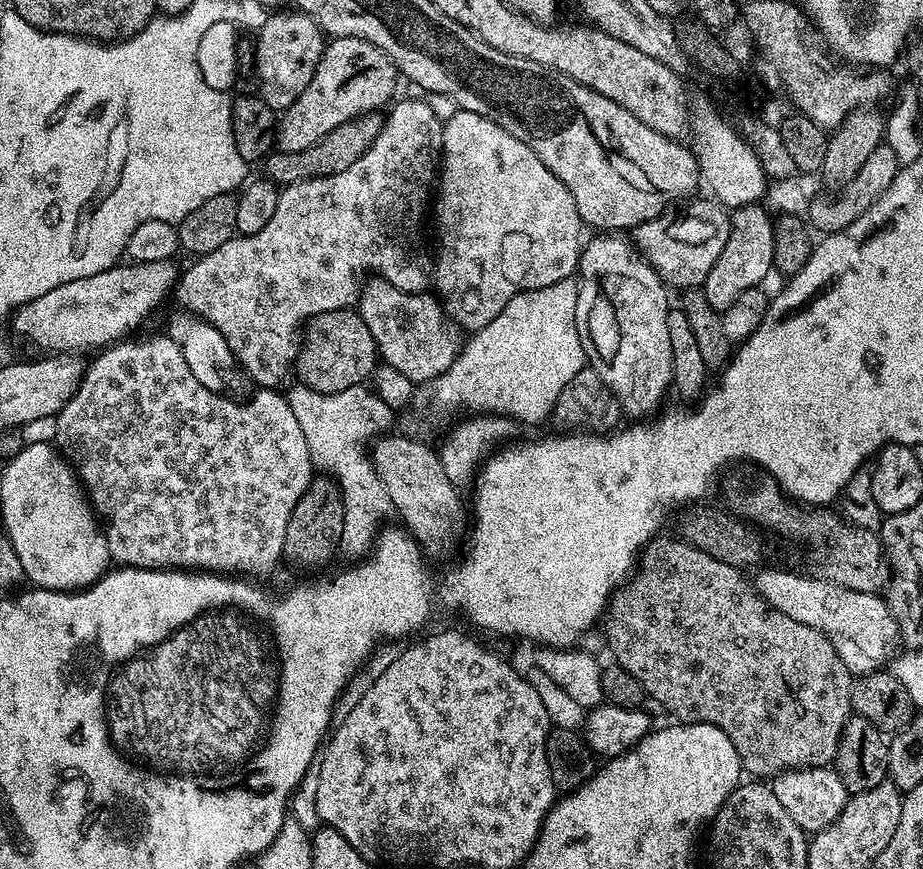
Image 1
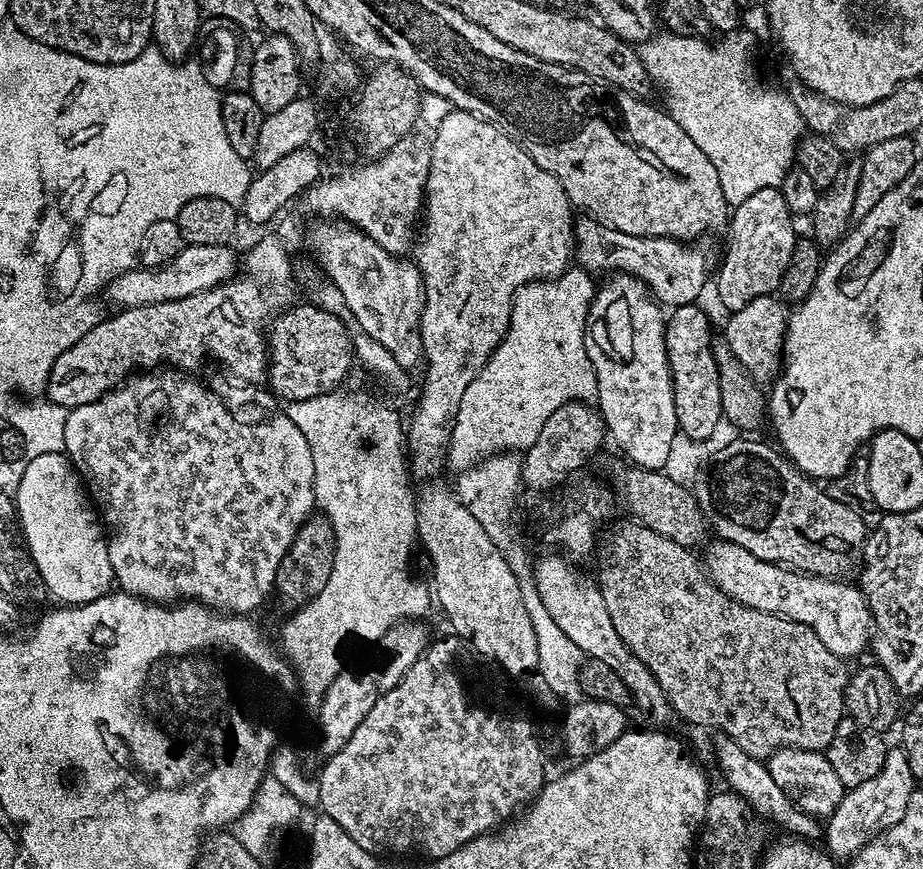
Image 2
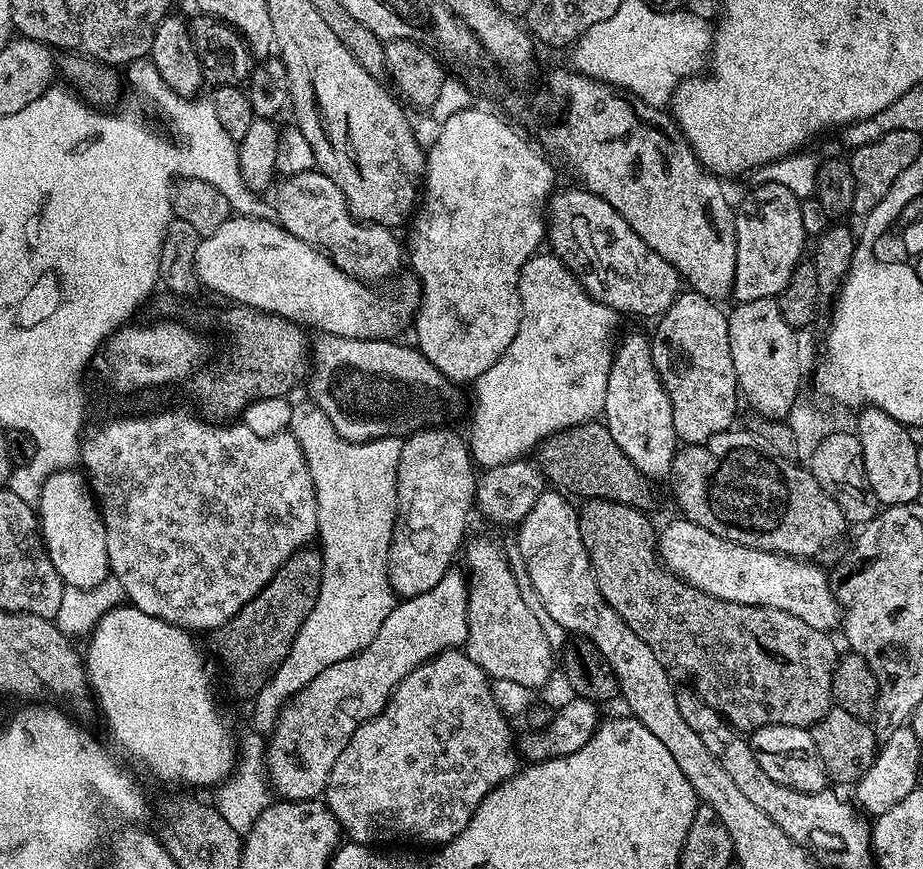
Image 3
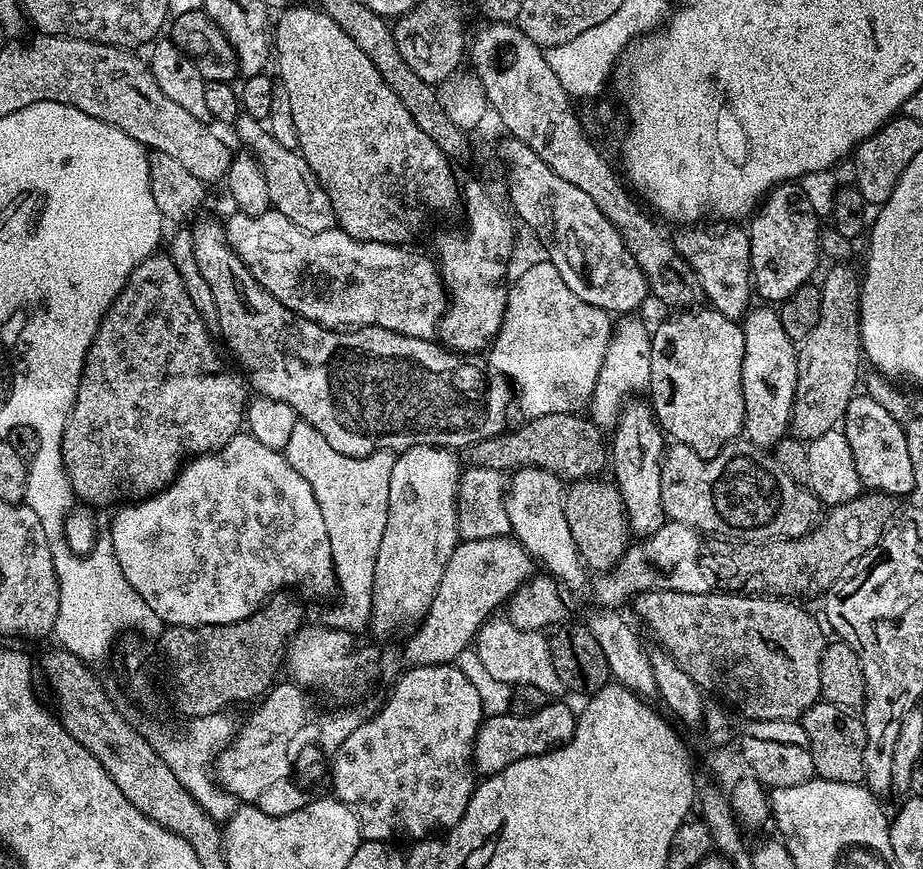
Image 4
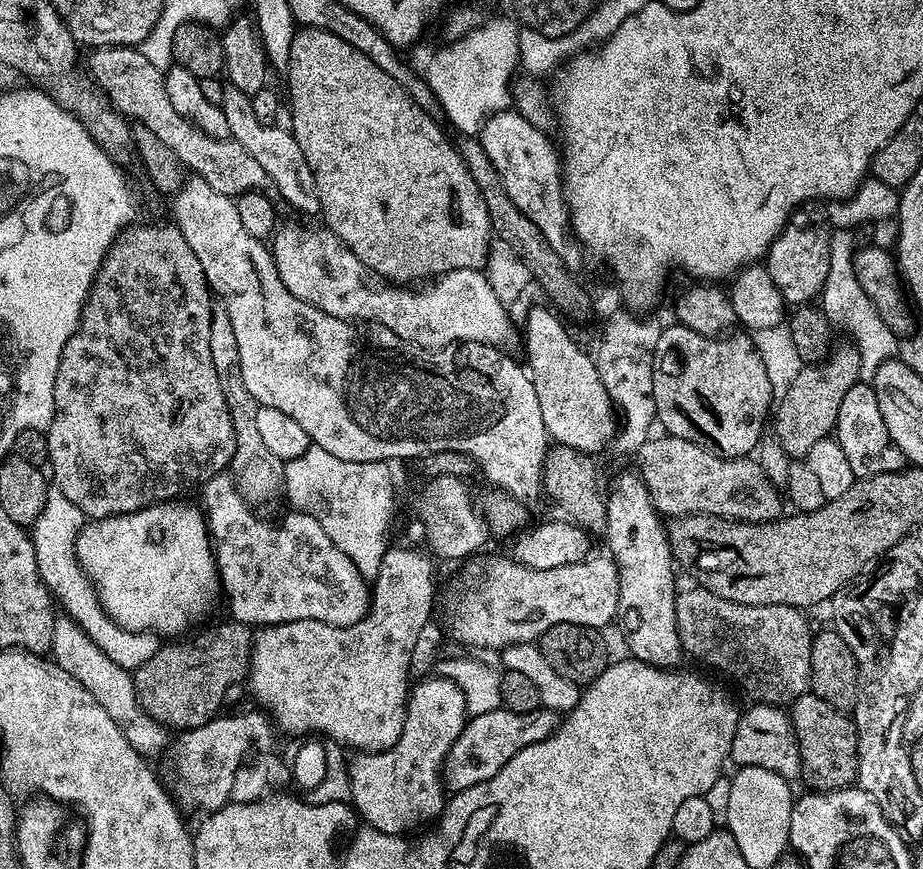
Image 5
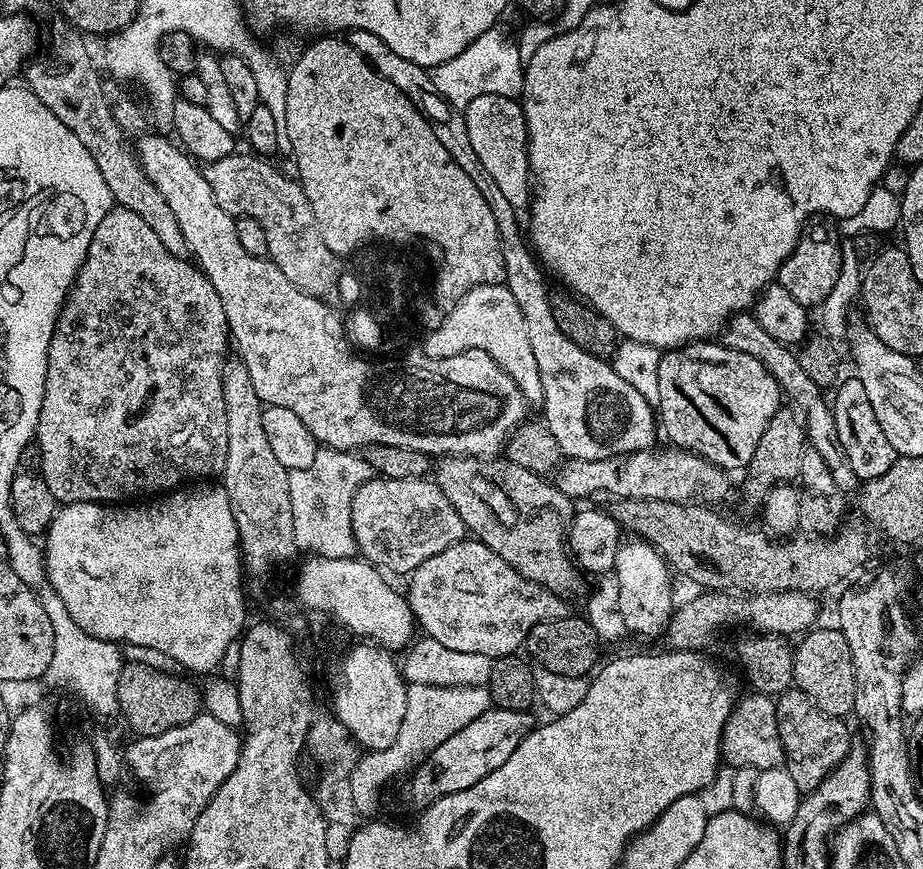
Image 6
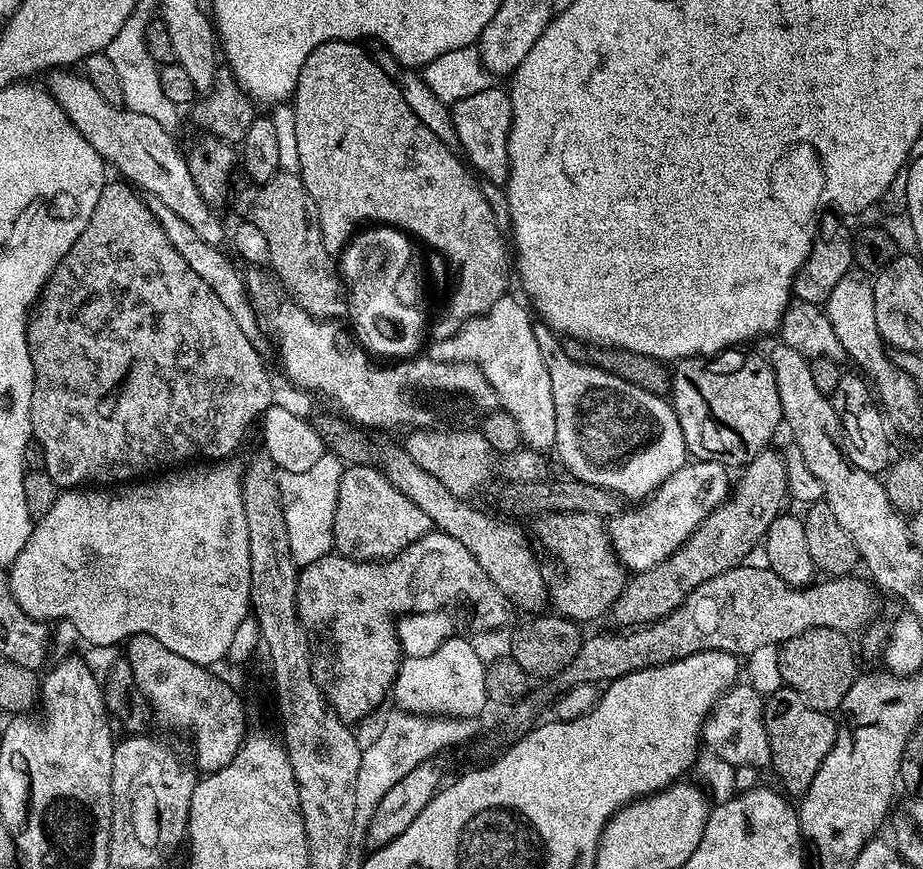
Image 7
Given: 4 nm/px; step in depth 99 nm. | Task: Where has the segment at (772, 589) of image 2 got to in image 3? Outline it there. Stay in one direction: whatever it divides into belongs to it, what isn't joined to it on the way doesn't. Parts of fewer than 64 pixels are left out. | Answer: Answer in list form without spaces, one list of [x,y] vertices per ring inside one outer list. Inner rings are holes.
[[[683,518],[672,520],[664,529],[659,529],[658,555],[661,564],[678,579],[714,598],[746,606],[786,610],[819,632],[831,633],[832,628],[841,627],[842,609],[832,593],[829,573],[824,573],[816,562],[786,556],[783,552],[742,546],[718,534],[710,534],[706,526],[698,526]]]

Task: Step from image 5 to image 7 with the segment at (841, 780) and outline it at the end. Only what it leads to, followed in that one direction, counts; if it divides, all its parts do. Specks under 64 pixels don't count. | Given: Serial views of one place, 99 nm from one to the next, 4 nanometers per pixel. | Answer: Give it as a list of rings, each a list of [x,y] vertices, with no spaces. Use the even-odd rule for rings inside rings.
[[[783,686],[774,693],[766,696],[764,702],[764,721],[766,722],[766,734],[769,736],[771,759],[771,771],[776,771],[776,776],[781,780],[783,791],[799,798],[804,791],[814,782],[814,774],[818,774],[818,766],[822,766],[822,758],[830,754],[830,750],[836,741],[837,721],[826,712],[820,712],[814,706],[810,706],[797,694],[794,689]]]

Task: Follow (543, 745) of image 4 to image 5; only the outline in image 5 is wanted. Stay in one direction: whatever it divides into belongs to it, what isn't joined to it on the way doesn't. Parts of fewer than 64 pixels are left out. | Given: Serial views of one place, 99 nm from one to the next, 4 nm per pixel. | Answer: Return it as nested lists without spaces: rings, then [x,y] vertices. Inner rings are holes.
[[[503,706],[496,708],[490,714],[478,714],[465,723],[462,734],[450,746],[444,759],[445,785],[453,793],[466,790],[470,786],[478,786],[478,782],[486,782],[494,778],[518,754],[518,750],[526,750],[526,746],[534,746],[534,742],[542,742],[550,738],[558,727],[557,713],[541,707],[529,712],[512,712]]]

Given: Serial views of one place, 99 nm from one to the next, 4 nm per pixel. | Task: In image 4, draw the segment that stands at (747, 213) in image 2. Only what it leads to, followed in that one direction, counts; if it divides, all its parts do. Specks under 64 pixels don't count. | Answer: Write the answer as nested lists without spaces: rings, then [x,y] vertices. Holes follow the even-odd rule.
[[[799,183],[779,184],[764,197],[754,215],[747,221],[752,286],[755,295],[759,299],[760,296],[764,299],[761,301],[788,300],[790,294],[798,290],[798,286],[809,283],[815,277],[812,275],[816,272],[816,263],[822,260],[820,250],[822,224],[807,203],[800,201],[801,196]]]

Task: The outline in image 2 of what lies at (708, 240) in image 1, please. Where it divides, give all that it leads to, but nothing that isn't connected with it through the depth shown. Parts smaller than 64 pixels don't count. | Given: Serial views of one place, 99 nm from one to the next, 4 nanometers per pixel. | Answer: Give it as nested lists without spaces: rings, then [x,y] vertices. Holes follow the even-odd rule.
[[[580,218],[574,224],[574,260],[579,267],[585,268],[593,274],[623,274],[638,278],[648,287],[649,292],[665,309],[681,308],[687,304],[697,303],[704,292],[704,287],[709,287],[710,272],[708,276],[708,260],[700,246],[693,246],[688,242],[672,240],[668,236],[631,236],[622,230],[614,230],[605,224],[599,224],[591,218]]]

